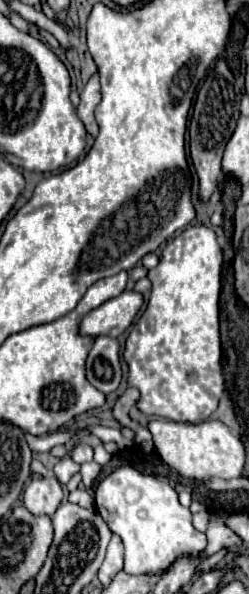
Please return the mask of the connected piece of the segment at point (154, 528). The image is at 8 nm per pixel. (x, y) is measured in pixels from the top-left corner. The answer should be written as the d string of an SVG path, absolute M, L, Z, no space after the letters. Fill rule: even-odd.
M133 465L115 469L99 483L95 489L95 507L111 533L121 537L125 545L123 571L129 575L157 575L177 557L199 553L207 547L205 533L193 527L191 513L179 503L175 489L153 475L143 475Z

